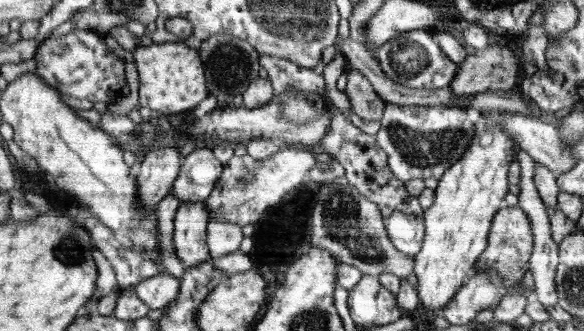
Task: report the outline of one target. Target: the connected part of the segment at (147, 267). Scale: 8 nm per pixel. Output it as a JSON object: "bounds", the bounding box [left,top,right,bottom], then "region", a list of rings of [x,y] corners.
{"bounds":[83,216,158,292],"region":[[[94,216],[87,219],[88,225],[83,225],[95,241],[95,246],[109,260],[117,279],[117,289],[120,292],[148,278],[158,275],[155,262],[145,260],[139,254],[132,252],[129,247],[123,247],[112,234],[111,230],[102,228]]]}

